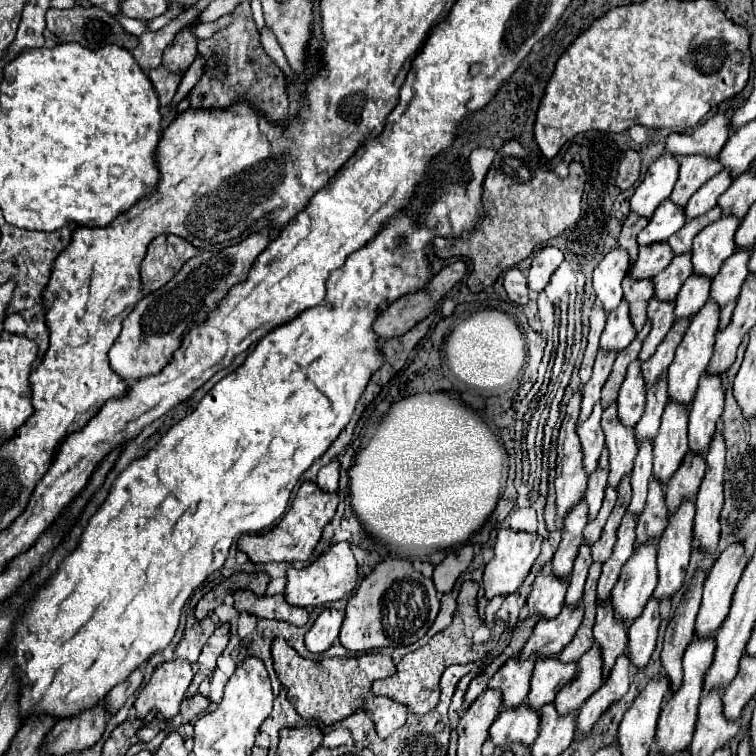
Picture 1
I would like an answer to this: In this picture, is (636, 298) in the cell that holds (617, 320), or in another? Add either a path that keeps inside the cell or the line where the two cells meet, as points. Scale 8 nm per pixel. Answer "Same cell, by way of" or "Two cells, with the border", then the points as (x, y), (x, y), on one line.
Two cells, with the border (624, 299), (627, 301), (629, 307), (629, 316), (631, 322), (633, 323), (635, 330), (639, 334)

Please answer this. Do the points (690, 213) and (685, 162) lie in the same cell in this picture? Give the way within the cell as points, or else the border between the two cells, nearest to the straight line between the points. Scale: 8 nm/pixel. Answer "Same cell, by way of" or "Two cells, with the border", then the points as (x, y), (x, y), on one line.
Two cells, with the border (684, 209), (689, 198), (697, 190), (700, 190), (705, 182), (708, 182), (713, 176), (716, 176), (724, 169)

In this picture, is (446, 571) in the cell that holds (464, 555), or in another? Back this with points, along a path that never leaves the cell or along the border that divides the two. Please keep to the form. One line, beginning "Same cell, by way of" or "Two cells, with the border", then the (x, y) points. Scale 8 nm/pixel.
Same cell, by way of (457, 566)

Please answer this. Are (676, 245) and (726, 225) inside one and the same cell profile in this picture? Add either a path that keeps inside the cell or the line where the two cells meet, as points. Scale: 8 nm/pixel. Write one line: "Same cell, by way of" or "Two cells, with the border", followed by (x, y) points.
Two cells, with the border (691, 251), (695, 236), (701, 230), (707, 228), (707, 226), (713, 224), (713, 222), (717, 222), (722, 215)

